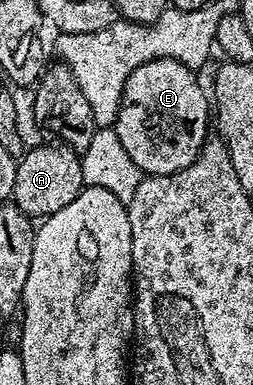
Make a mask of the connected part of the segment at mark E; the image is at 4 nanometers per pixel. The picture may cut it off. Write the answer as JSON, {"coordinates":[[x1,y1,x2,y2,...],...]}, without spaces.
{"coordinates":[[160,56,143,62,127,75,119,96,119,110,115,113,113,129,117,140,121,140,121,148,129,152,129,160,137,164,140,172,182,170,192,162,205,138,199,131,207,126,205,96,202,88,195,83,196,75,178,57,167,57]]}

